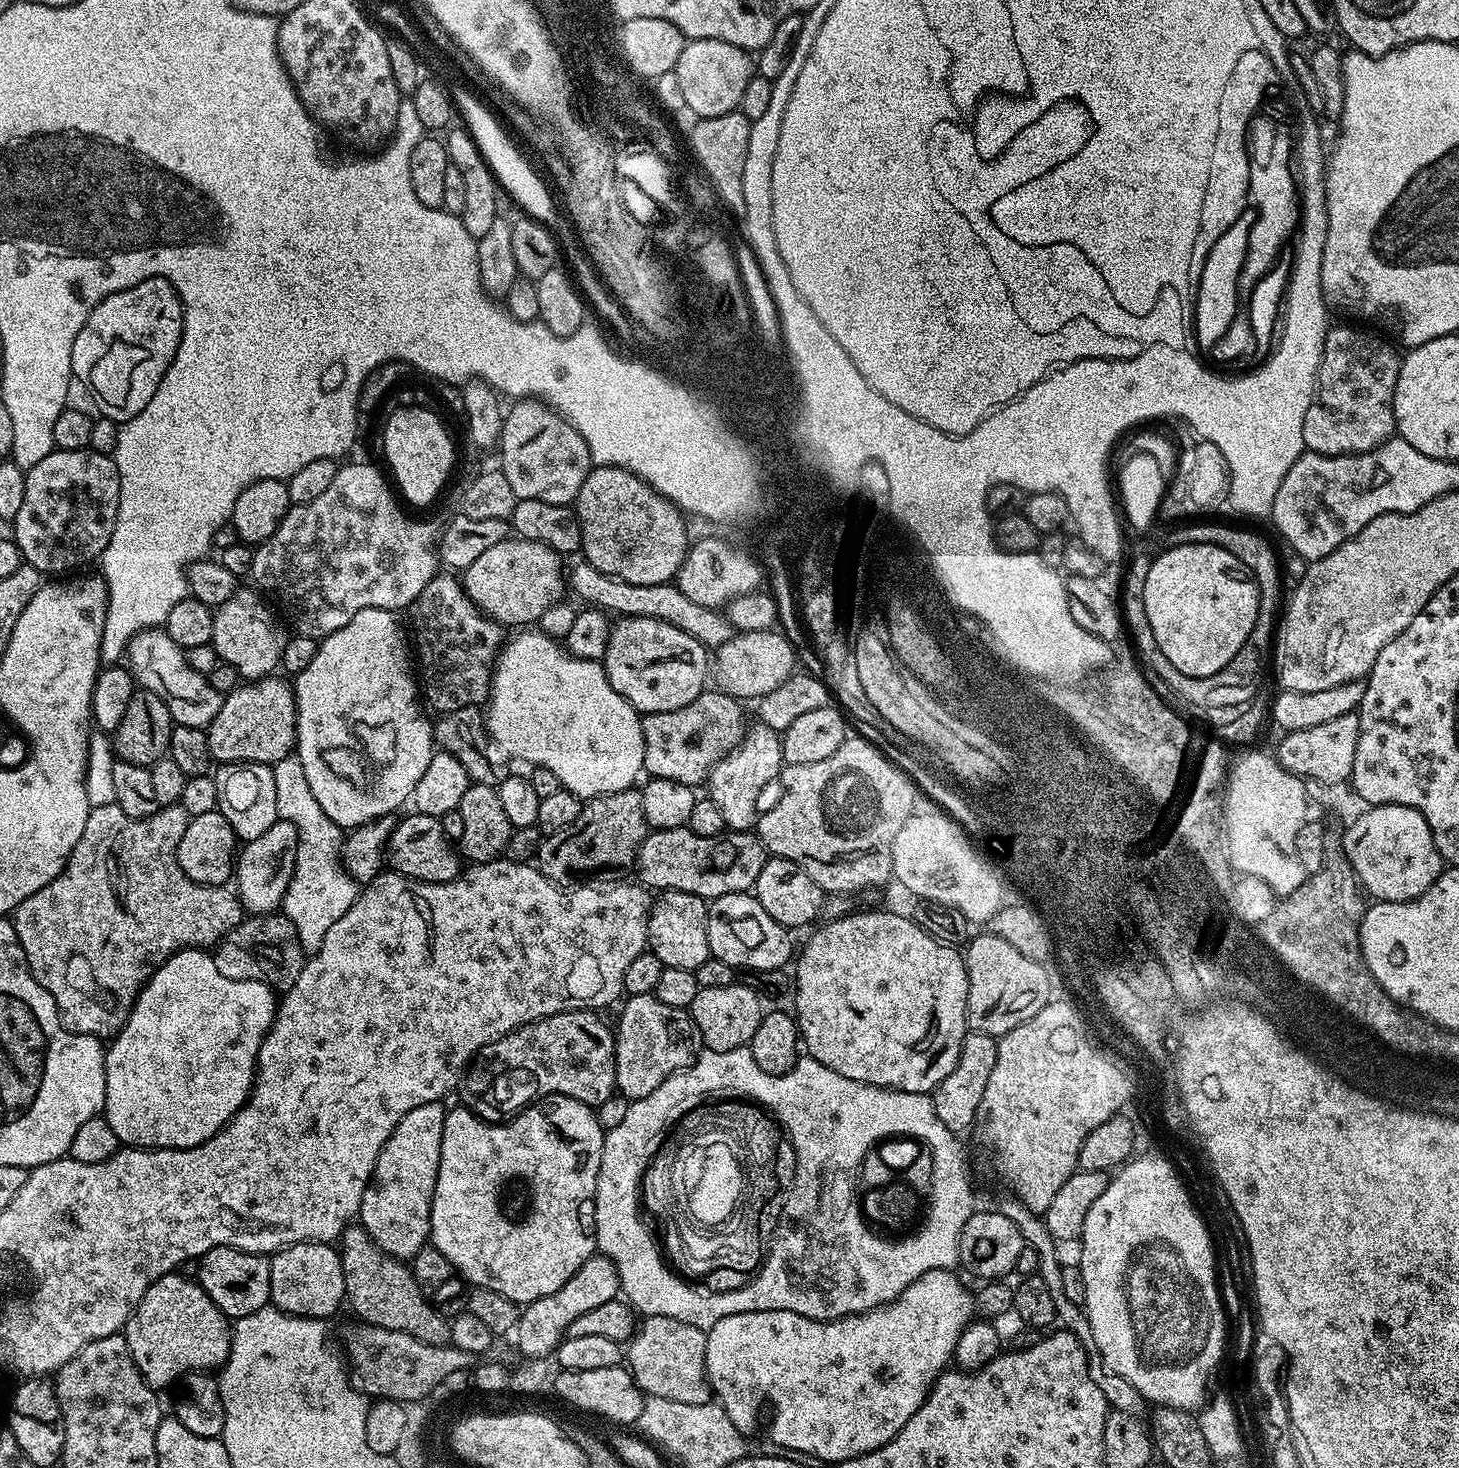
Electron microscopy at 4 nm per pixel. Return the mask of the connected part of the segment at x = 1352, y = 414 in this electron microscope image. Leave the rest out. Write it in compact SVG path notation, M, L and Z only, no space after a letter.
M1340 324L1329 327L1324 339L1324 349L1320 359L1320 372L1316 376L1316 394L1312 405L1306 410L1306 422L1302 426L1302 438L1307 451L1323 456L1352 456L1356 452L1369 452L1387 440L1393 439L1396 432L1394 418L1394 386L1398 382L1401 353L1395 352L1384 340L1347 328Z

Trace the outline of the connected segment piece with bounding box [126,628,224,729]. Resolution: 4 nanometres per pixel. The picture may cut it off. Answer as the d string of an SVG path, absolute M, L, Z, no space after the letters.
M159 628L136 633L126 649L126 656L136 682L145 691L158 694L166 702L175 725L205 729L212 723L221 709L224 696L212 688L204 674L190 666L185 651L173 642L167 631Z

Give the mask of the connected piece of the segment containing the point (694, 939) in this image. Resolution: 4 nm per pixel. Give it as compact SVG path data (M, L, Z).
M673 888L661 891L655 897L648 914L648 948L665 968L695 972L702 962L710 958L708 951L708 904L701 896L686 894Z

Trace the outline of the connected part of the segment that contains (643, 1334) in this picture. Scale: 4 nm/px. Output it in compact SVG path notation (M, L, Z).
M644 1316L631 1340L626 1344L626 1364L640 1391L654 1398L670 1398L670 1402L706 1404L710 1400L710 1381L706 1370L706 1332L698 1326L678 1322L678 1318Z

